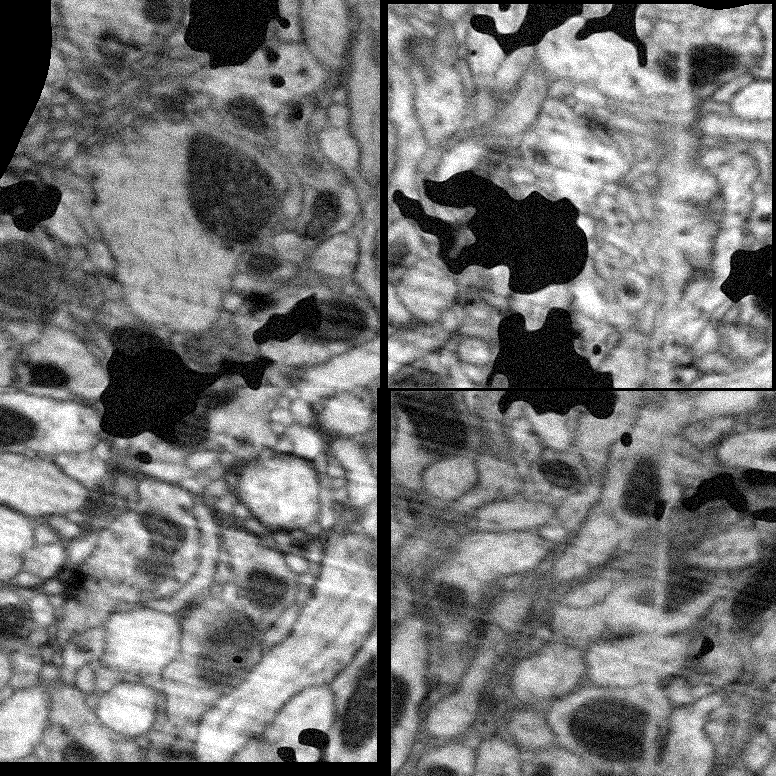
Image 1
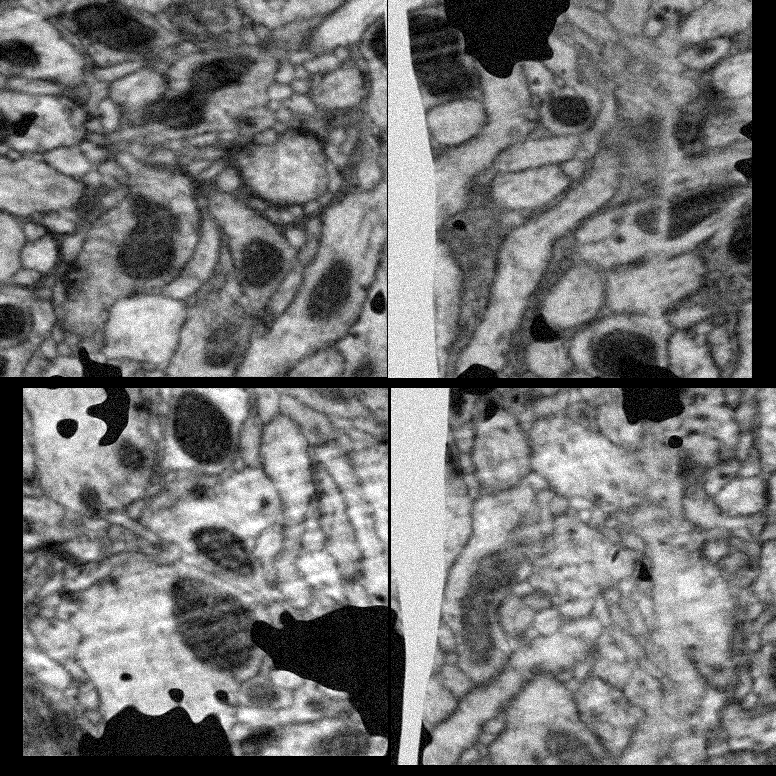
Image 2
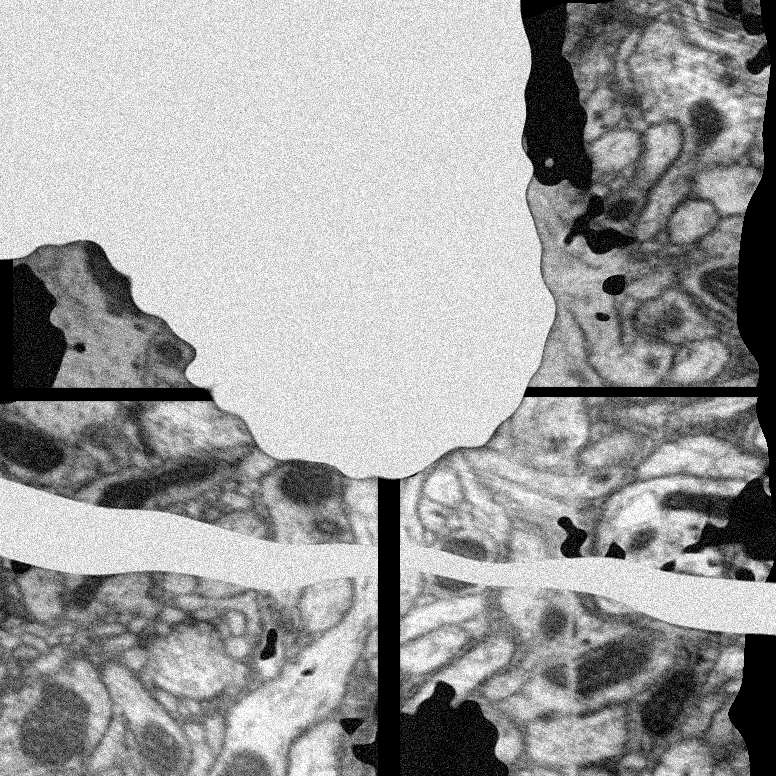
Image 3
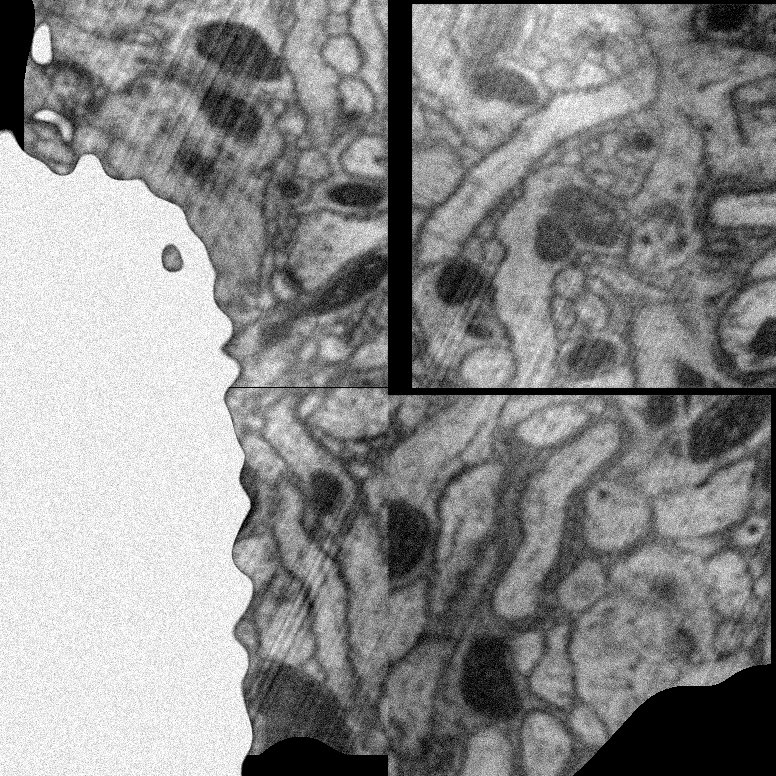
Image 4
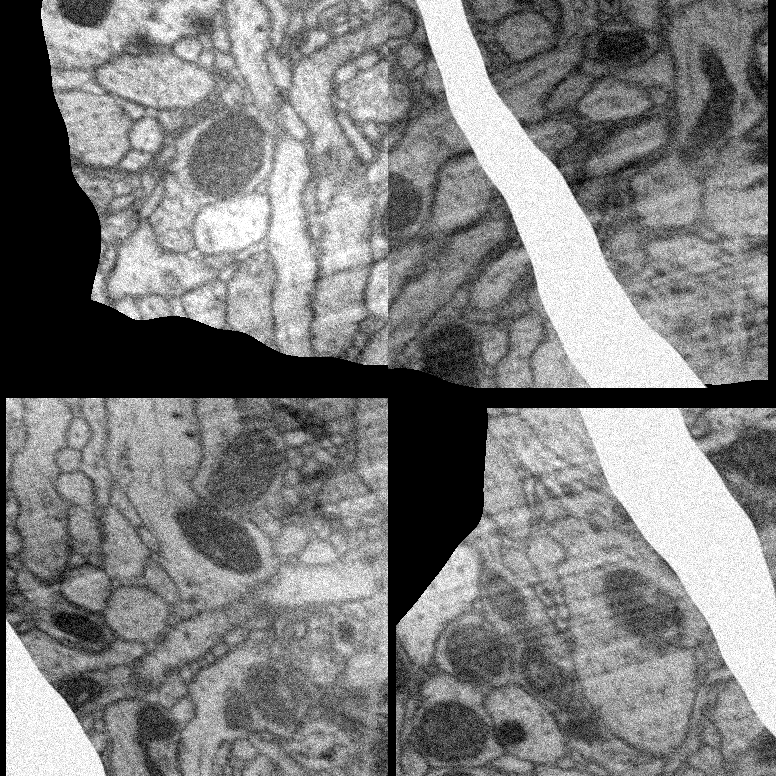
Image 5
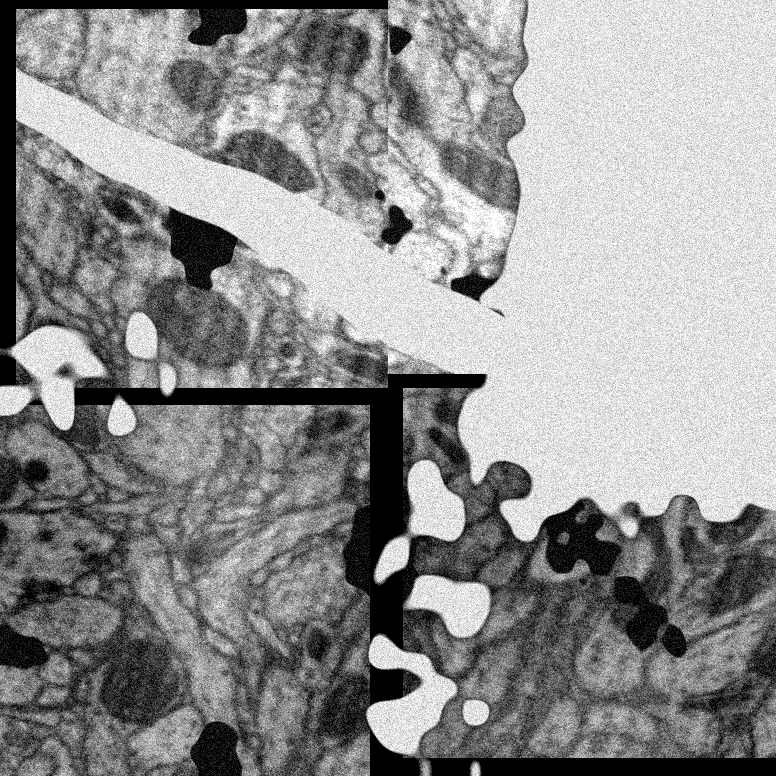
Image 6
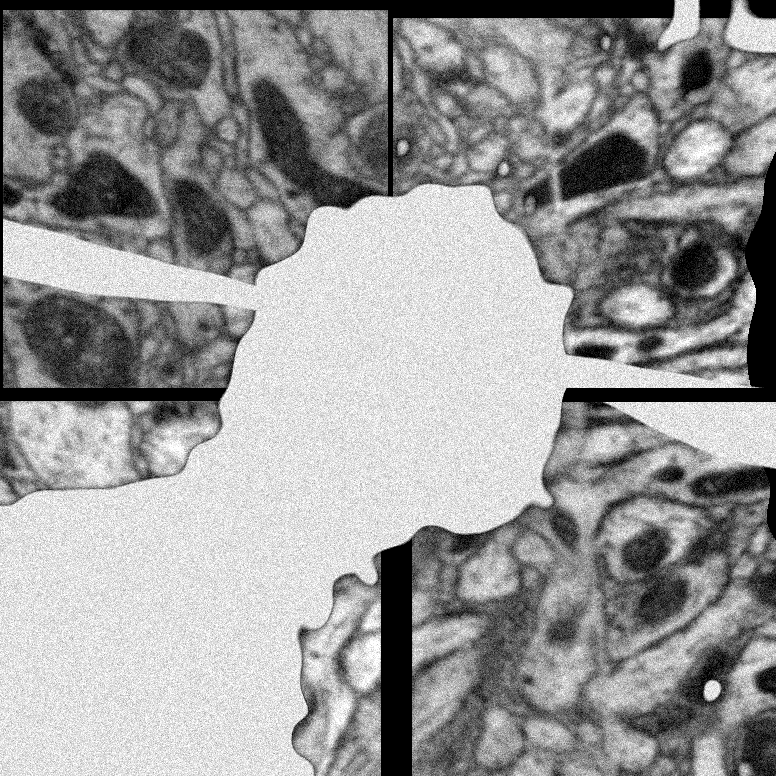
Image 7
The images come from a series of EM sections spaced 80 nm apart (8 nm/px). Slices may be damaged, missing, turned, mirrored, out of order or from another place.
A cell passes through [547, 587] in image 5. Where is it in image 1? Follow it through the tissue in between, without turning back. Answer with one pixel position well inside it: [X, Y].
[69, 190]

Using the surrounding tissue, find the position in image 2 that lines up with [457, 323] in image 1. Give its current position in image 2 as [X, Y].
[459, 742]

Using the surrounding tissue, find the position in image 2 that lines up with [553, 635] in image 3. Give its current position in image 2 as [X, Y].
[651, 174]

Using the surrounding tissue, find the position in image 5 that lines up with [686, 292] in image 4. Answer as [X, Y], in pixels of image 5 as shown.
[734, 1]

